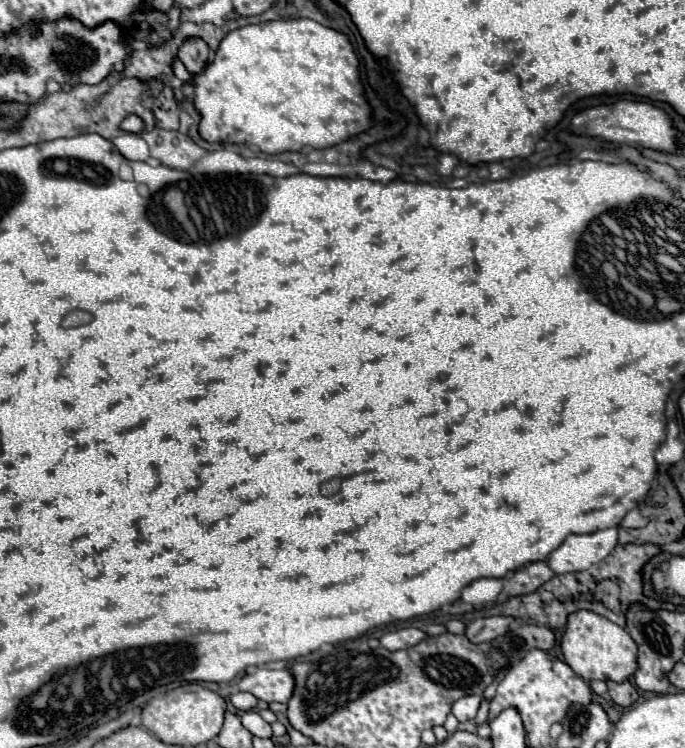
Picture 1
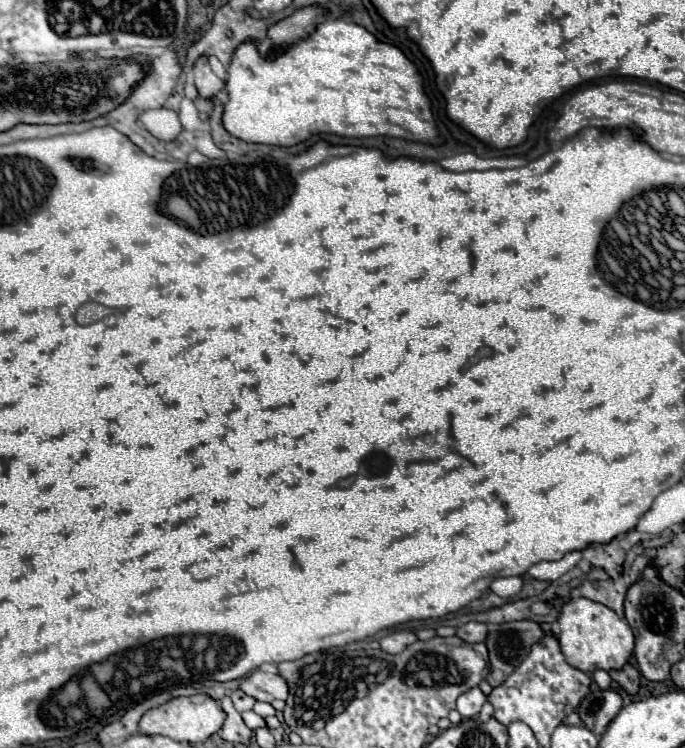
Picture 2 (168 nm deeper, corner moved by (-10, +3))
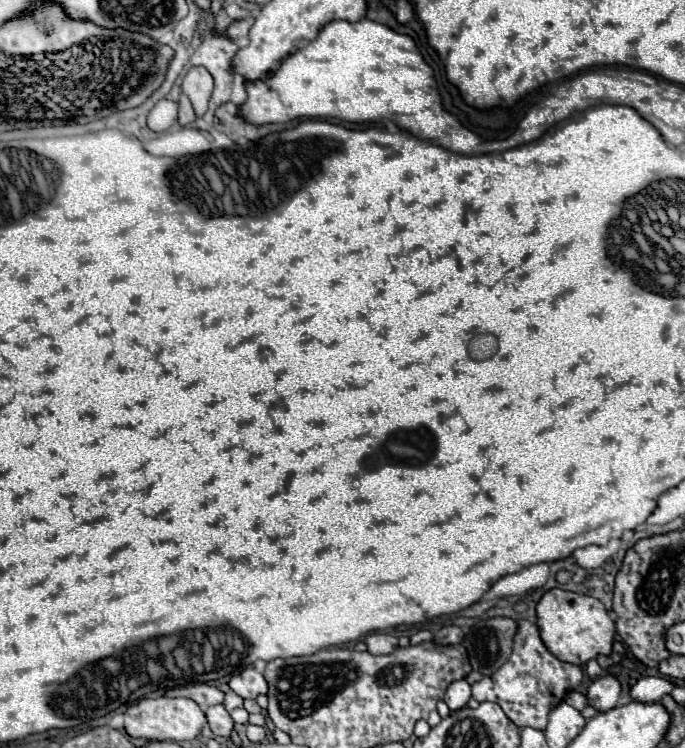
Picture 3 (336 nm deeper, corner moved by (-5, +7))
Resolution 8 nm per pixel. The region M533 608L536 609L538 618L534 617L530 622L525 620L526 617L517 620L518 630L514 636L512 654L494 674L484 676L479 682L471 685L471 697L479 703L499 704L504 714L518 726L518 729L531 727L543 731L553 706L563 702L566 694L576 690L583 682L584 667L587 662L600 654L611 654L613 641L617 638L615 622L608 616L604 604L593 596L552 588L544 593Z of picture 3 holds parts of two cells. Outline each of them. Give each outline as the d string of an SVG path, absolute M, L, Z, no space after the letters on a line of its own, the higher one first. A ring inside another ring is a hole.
M552 588L544 593L537 604L534 617L539 630L540 638L550 651L563 662L585 667L590 659L600 654L609 655L613 641L616 640L615 622L600 600L586 594L577 594L560 588Z
M525 618L517 620L518 630L507 662L494 674L484 676L479 682L472 684L471 697L479 703L499 704L518 729L531 727L543 731L553 706L563 702L566 694L576 690L583 682L584 668L558 660L550 654L540 638L534 619L528 622Z

